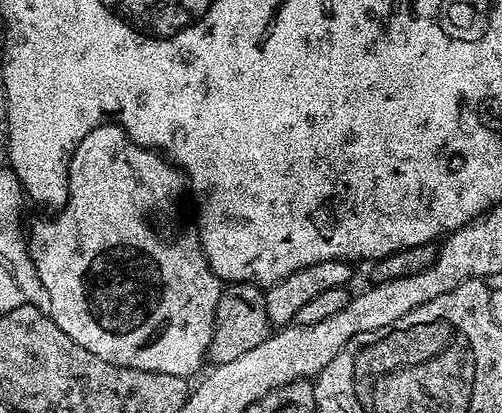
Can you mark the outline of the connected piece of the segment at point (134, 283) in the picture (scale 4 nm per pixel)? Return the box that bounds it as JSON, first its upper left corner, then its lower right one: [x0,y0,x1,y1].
[28,124,224,379]

